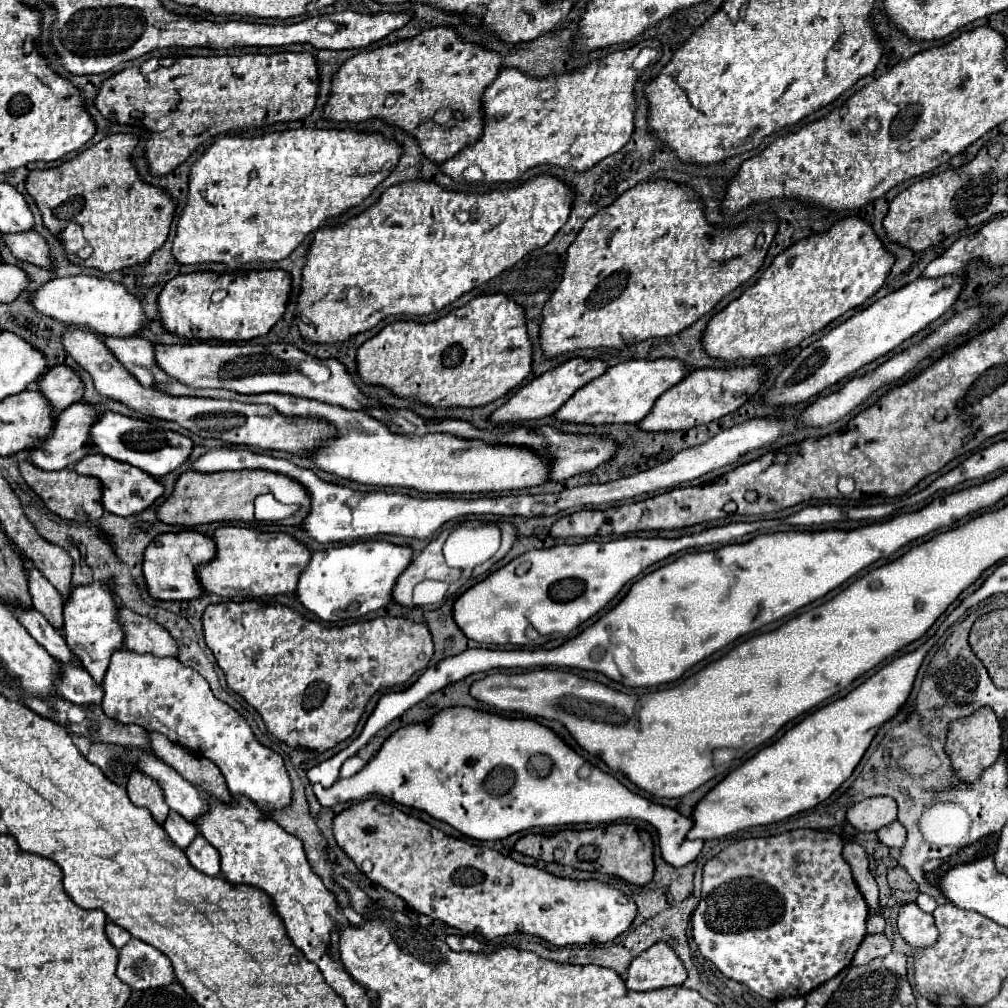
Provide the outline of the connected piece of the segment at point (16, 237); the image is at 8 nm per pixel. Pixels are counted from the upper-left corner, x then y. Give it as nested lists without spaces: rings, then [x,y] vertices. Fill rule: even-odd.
[[[23,231],[23,233],[3,233],[1,241],[11,249],[11,253],[25,263],[33,263],[39,267],[49,269],[49,245],[45,239],[35,231]]]

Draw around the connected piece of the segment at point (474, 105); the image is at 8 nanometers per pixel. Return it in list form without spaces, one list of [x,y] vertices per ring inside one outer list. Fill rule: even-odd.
[[[435,27],[421,31],[413,39],[403,39],[391,45],[383,45],[371,51],[357,53],[355,57],[347,59],[335,73],[331,83],[331,95],[323,107],[323,119],[327,121],[349,121],[349,123],[363,123],[367,119],[381,119],[391,127],[397,127],[417,139],[421,153],[431,163],[443,163],[457,155],[465,145],[471,145],[481,135],[481,95],[489,83],[495,81],[501,67],[501,55],[477,47],[473,43],[463,43],[455,29],[449,27]],[[449,107],[453,111],[451,119],[445,125],[437,125],[433,115]]]

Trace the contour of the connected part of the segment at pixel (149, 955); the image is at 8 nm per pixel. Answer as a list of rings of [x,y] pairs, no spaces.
[[[131,939],[119,951],[117,977],[137,991],[163,987],[175,981],[171,961],[141,939]]]

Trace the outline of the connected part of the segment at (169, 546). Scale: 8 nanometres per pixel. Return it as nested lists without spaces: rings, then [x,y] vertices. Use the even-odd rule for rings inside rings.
[[[197,531],[165,533],[155,537],[147,545],[143,559],[143,577],[147,593],[159,601],[189,601],[199,597],[199,585],[195,585],[195,577],[191,577],[191,567],[195,567],[199,561],[211,561],[213,555],[215,543]]]

